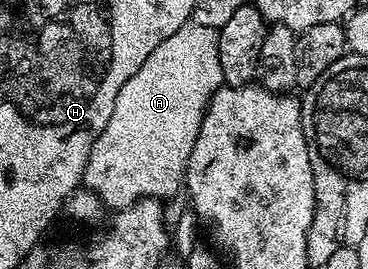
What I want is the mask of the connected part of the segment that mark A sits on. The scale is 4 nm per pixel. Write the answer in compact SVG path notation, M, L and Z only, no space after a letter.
M189 23L178 27L168 39L162 39L154 51L118 91L108 122L96 136L84 167L82 185L95 193L109 210L125 209L144 197L165 199L181 192L184 168L188 165L194 139L198 137L204 111L213 93L224 85L222 63L218 63L218 33L210 27Z

